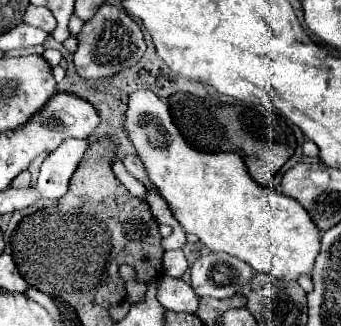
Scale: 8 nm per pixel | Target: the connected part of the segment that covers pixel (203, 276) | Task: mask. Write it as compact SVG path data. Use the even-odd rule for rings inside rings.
M211 251L191 265L191 287L197 297L227 299L233 297L253 275L255 271L241 259L223 251Z

